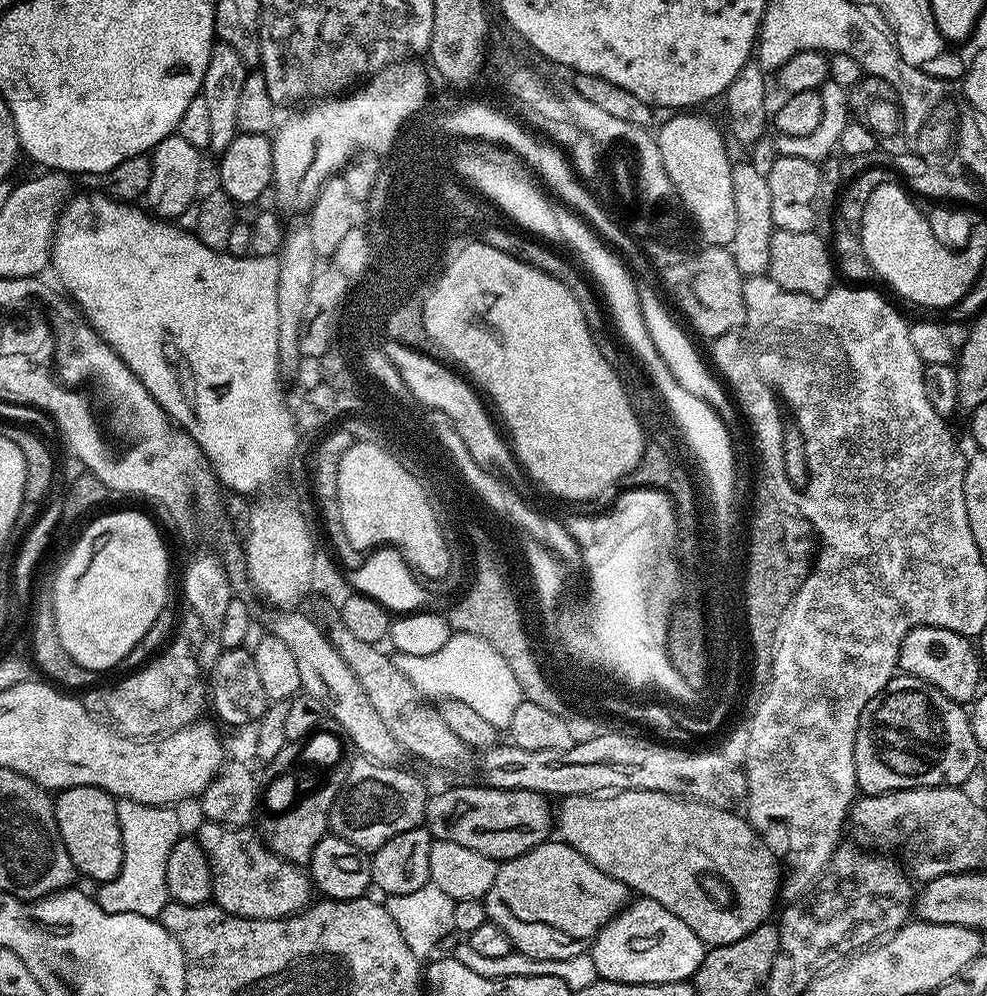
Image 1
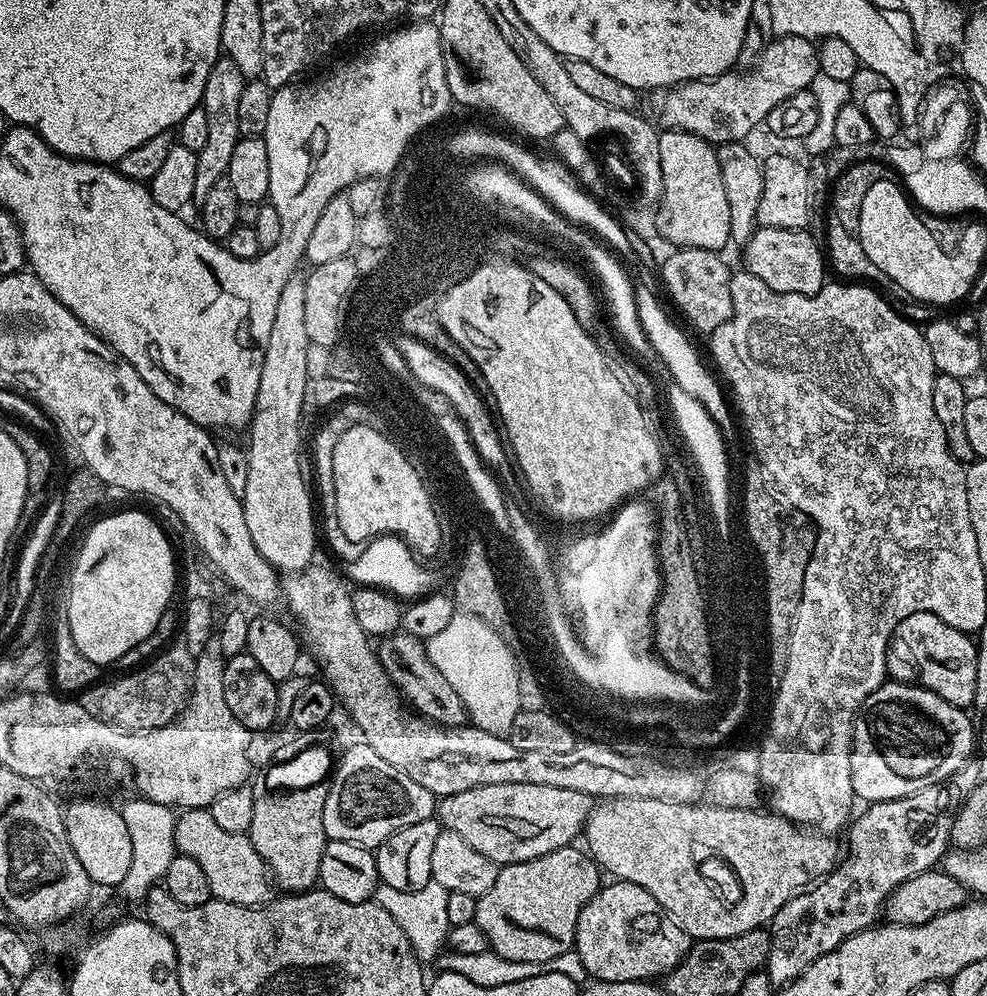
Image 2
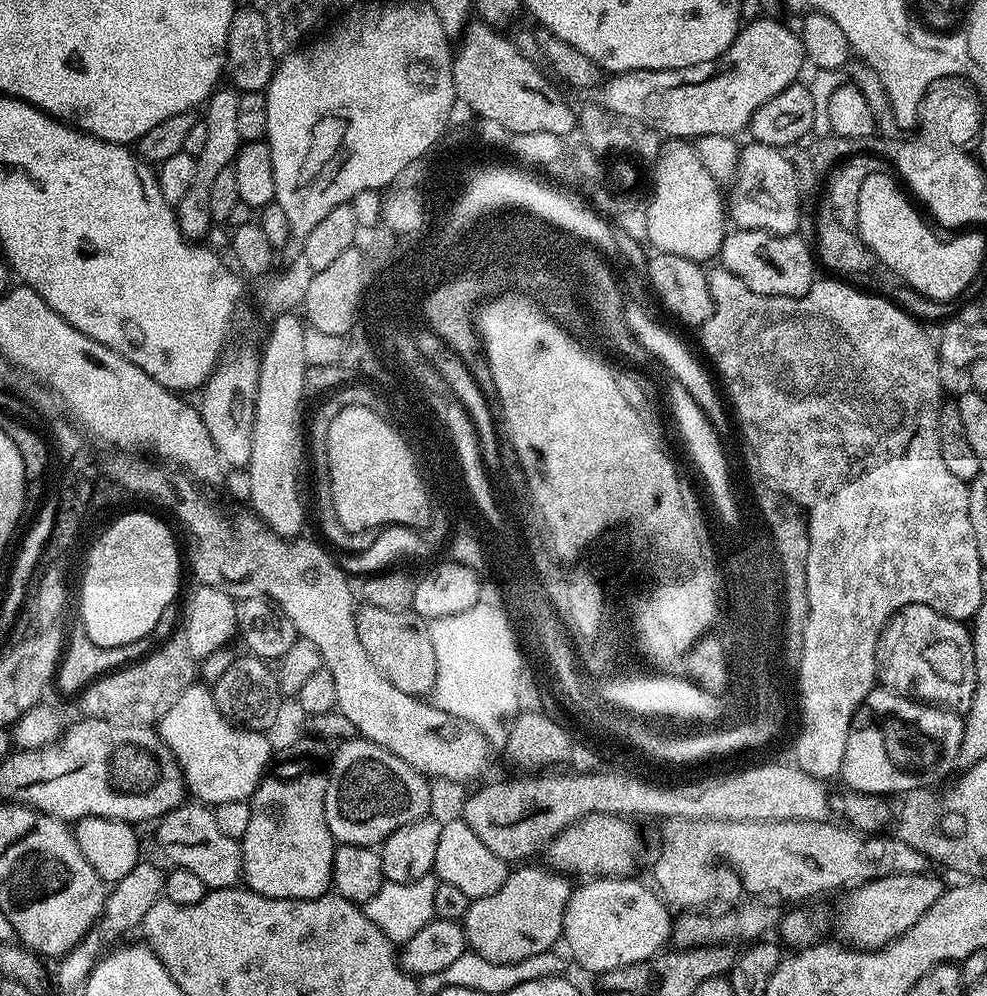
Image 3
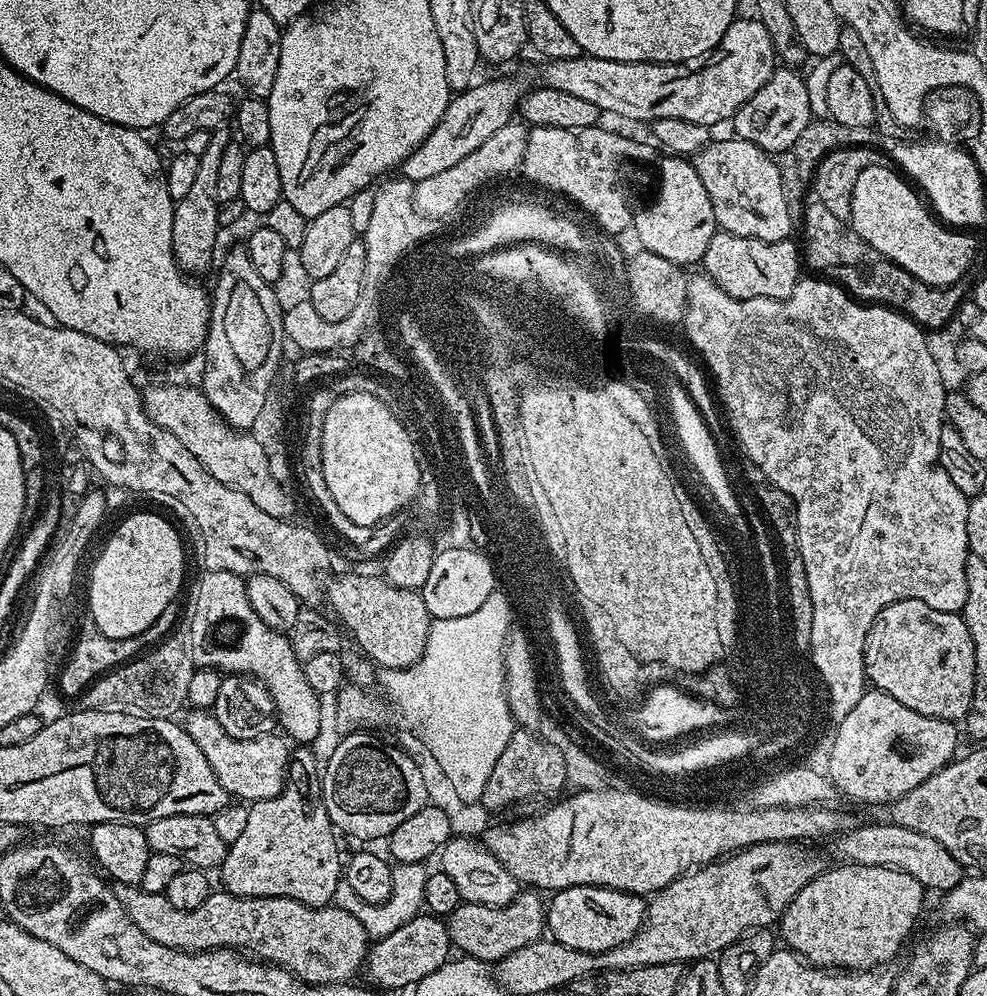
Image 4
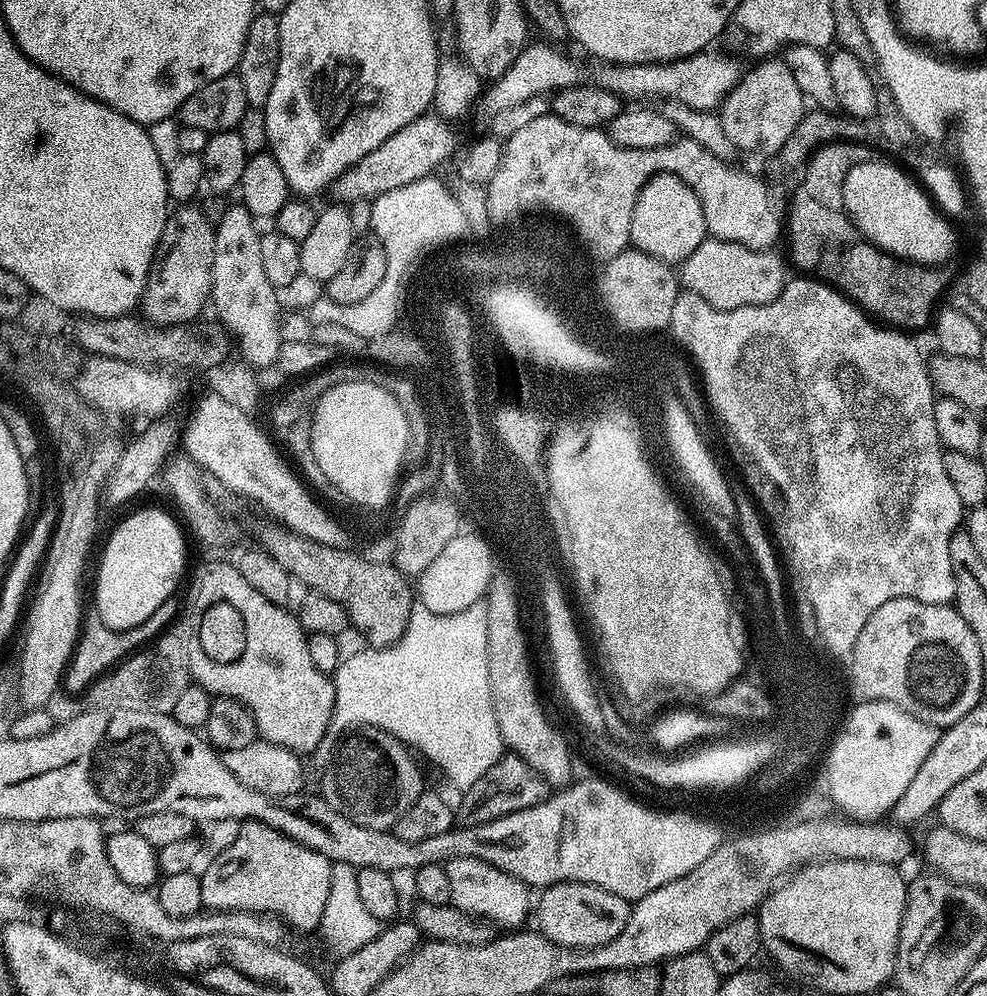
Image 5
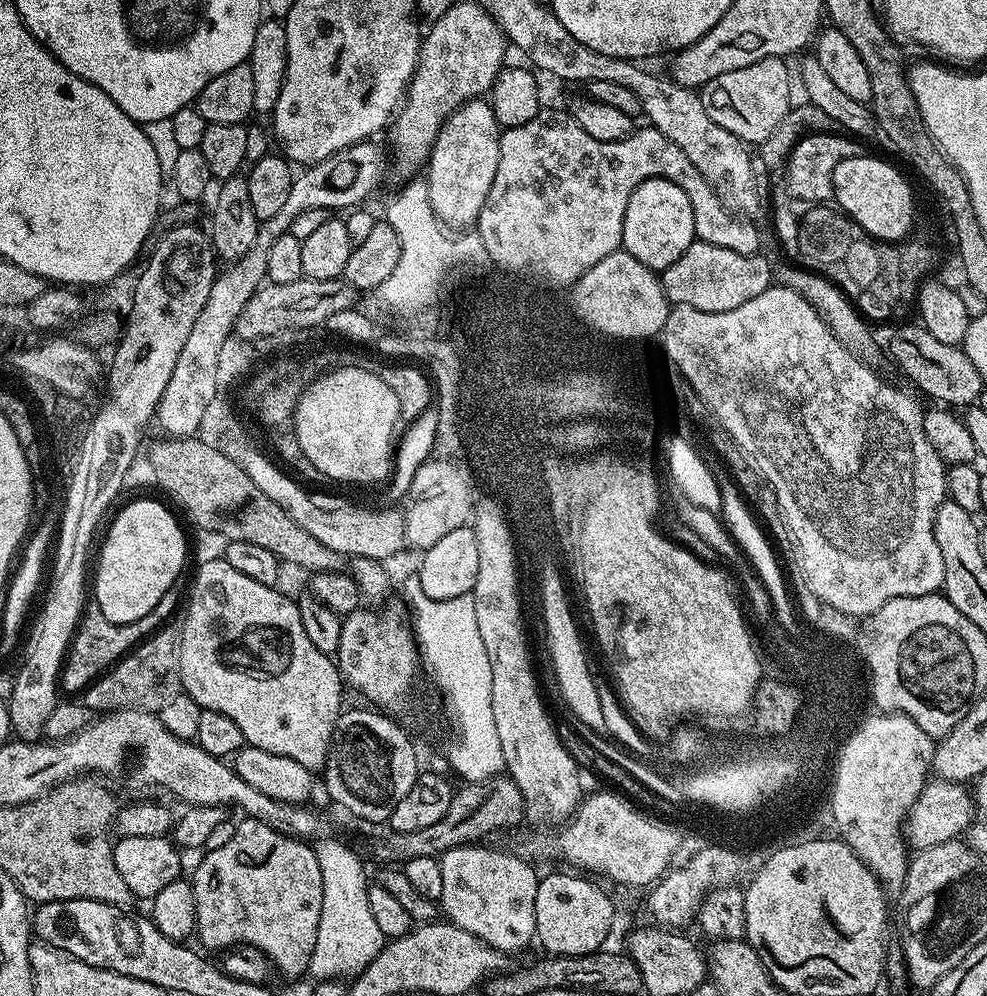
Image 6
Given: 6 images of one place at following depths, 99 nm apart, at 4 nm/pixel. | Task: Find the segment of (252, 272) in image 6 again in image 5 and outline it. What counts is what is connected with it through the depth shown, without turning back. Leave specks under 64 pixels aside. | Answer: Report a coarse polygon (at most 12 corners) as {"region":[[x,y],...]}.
{"region":[[433,113],[366,154],[330,192],[373,200],[433,175],[456,148]]}

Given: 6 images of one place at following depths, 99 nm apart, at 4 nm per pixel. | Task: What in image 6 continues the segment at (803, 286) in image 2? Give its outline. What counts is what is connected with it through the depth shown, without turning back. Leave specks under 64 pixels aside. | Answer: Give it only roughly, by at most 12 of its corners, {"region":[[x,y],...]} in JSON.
{"region":[[695,239],[659,278],[669,305],[725,312],[773,287],[764,254]]}

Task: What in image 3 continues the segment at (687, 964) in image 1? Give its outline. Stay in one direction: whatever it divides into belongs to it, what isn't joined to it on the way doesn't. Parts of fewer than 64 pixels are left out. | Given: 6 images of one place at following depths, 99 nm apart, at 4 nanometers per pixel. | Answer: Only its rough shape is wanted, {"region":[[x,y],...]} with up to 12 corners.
{"region":[[636,879],[573,887],[562,940],[599,974],[659,956],[673,913]]}

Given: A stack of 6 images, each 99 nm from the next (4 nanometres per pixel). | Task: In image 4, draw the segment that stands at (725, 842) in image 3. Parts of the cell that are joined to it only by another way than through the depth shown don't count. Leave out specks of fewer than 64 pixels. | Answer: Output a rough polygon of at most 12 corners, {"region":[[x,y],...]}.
{"region":[[901,824],[837,835],[837,861],[886,866],[937,894],[962,879],[942,842]]}

